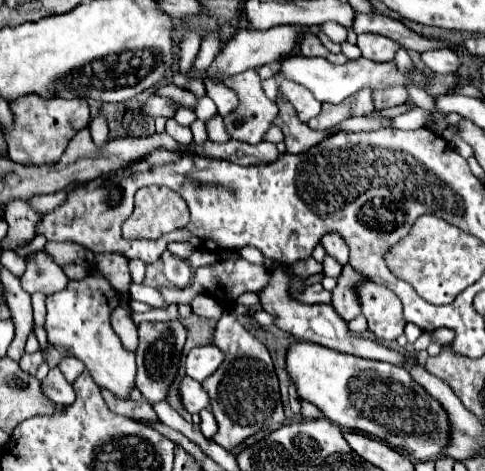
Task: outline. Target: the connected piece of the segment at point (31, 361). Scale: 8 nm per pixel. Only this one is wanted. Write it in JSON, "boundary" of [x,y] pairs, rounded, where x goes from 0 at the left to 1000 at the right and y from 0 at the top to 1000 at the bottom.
{"boundary":[[[74,745],[74,749],[66,749],[66,754],[49,749],[37,775],[45,779],[45,788],[54,788],[54,792],[62,792],[62,796],[74,796],[78,779],[87,775],[87,766],[91,766],[91,762],[87,762],[87,749],[82,749],[82,745]]]}

